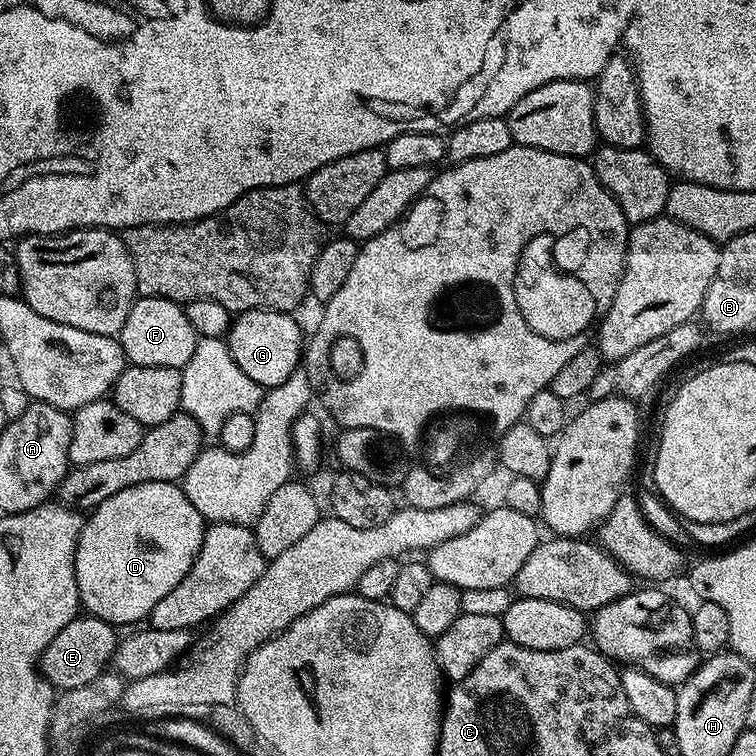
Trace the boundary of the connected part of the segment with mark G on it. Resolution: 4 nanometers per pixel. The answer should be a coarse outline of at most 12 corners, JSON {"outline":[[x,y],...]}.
{"outline":[[270,308],[239,313],[226,339],[266,390],[301,367],[306,336]]}

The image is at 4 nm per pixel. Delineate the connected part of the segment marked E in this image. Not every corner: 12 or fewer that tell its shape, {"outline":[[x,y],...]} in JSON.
{"outline":[[77,615],[40,656],[57,690],[85,688],[111,665],[113,625]]}

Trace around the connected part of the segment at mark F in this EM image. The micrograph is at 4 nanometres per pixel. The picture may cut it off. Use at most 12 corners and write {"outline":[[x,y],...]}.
{"outline":[[133,300],[128,364],[182,369],[198,337],[177,301]]}

